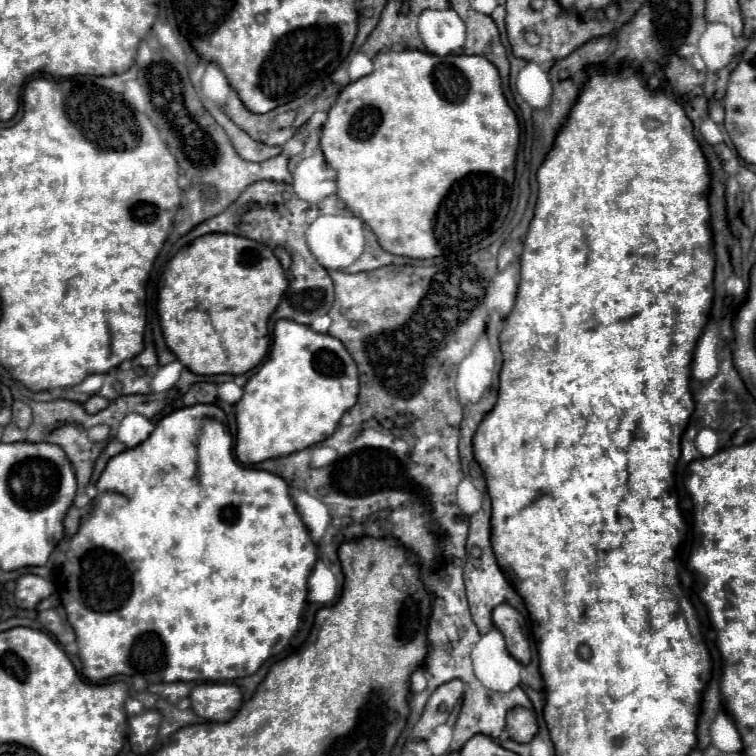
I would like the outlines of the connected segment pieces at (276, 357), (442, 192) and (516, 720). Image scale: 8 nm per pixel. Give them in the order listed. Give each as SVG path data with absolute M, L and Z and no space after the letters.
M280 319L274 327L274 341L268 359L258 369L258 373L248 379L242 399L236 403L238 435L234 451L238 461L252 465L272 457L284 457L326 441L336 431L342 415L358 401L358 389L360 381L356 361L340 339L326 333L316 333L308 325Z
M388 49L388 51L380 51L374 57L374 71L370 75L342 89L336 105L328 111L328 121L322 127L320 147L328 165L332 165L332 169L336 169L338 173L338 197L346 203L352 215L360 217L374 231L380 247L392 255L402 255L410 259L432 259L452 251L468 249L480 243L496 229L500 229L510 207L518 141L520 141L518 117L508 105L502 93L500 73L490 61L484 61L484 57L468 57L468 55L436 57L428 51L418 51L418 49L402 49L402 51Z
M514 707L506 715L506 731L510 733L510 737L514 741L530 743L538 731L534 713L530 709L524 709L524 707Z

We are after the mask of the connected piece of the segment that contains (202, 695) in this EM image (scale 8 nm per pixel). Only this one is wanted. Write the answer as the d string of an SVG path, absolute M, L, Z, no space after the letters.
M200 683L192 689L190 701L194 713L202 719L226 723L238 713L242 691L232 683Z

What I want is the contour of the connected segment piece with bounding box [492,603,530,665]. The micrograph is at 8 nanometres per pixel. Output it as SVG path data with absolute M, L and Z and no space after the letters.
M498 605L492 613L494 627L504 635L506 647L510 655L528 665L530 663L530 643L528 643L528 631L526 631L526 621L524 617L510 605Z

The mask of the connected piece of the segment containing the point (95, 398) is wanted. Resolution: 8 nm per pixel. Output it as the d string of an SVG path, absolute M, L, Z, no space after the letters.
M92 395L92 397L84 403L84 409L86 409L88 413L98 413L98 411L102 411L106 405L108 405L108 399L104 399L104 397L100 397L100 395Z

